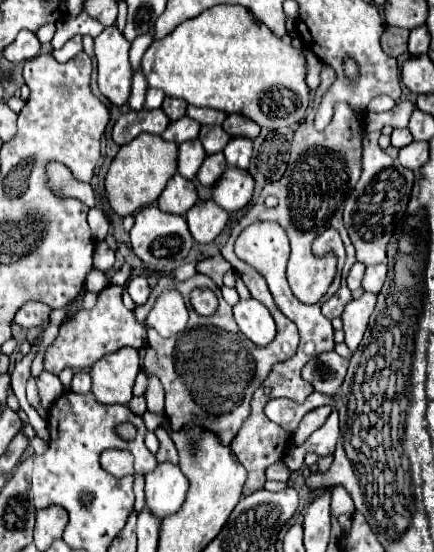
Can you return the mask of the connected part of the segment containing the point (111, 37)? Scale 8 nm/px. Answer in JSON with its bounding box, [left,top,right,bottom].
[95,28,131,106]

